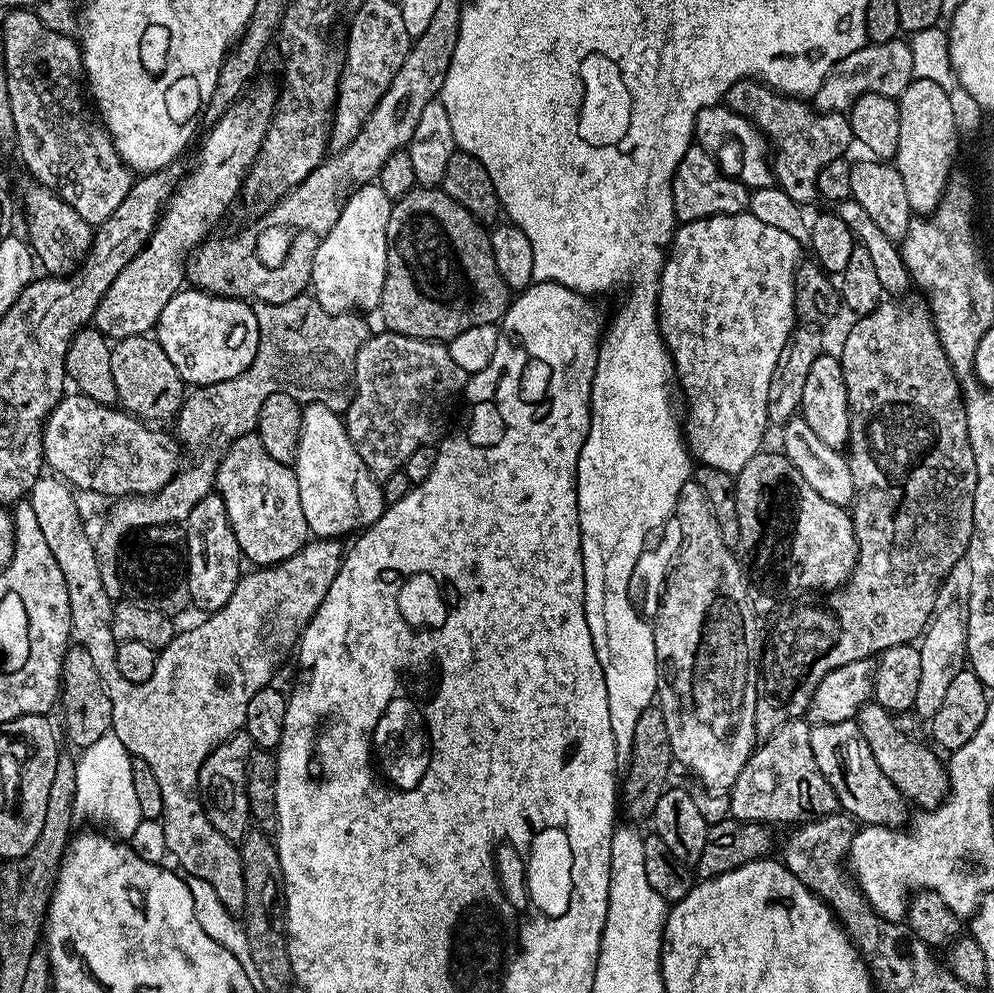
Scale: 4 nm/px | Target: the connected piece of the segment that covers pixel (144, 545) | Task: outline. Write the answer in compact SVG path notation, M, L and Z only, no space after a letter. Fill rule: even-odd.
M159 524L153 528L139 529L127 541L119 557L118 575L120 587L127 599L137 600L148 608L169 614L177 614L184 607L187 609L192 599L188 581L188 542L185 529L175 524Z

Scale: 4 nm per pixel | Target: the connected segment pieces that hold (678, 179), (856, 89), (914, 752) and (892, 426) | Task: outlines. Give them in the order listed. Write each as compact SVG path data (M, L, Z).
M693 146L686 150L682 162L678 162L678 170L672 179L672 205L676 211L677 221L684 222L689 217L701 220L711 216L729 216L747 212L750 189L735 175L727 176L716 165L715 158L711 151Z
M897 38L881 44L865 43L863 48L854 50L854 54L846 54L846 58L828 71L828 77L814 94L815 111L847 113L853 102L867 92L899 98L914 79L913 70L914 54L907 39Z
M869 702L860 707L860 713L856 715L856 724L862 730L862 738L866 738L866 746L870 746L870 754L874 754L874 762L878 762L878 767L882 770L882 774L886 774L886 778L890 778L890 782L894 782L894 786L900 792L901 796L912 800L921 809L937 808L941 800L944 799L948 790L948 769L943 759L939 760L930 749L927 743L915 740L914 738L906 738L895 726L893 713L888 712L883 706L875 702Z
M885 299L876 309L855 321L857 324L844 336L844 345L838 351L838 359L842 366L842 378L848 395L850 412L850 434L846 445L846 457L853 475L855 500L850 505L853 529L857 538L857 562L852 575L843 587L829 591L823 598L824 604L808 604L805 608L796 608L789 616L784 616L776 624L776 629L768 636L768 644L763 645L762 652L768 656L768 676L764 676L764 692L755 689L754 730L757 737L767 738L774 734L786 722L801 719L807 713L810 698L814 698L814 690L818 690L818 682L830 674L838 666L846 666L846 662L858 662L879 657L890 646L910 644L923 637L934 613L937 611L936 599L940 596L940 587L944 579L956 568L956 563L963 561L968 555L970 538L974 530L974 490L978 482L974 450L970 446L970 434L966 426L966 410L959 380L957 380L950 362L946 358L946 350L942 350L942 342L936 333L932 314L923 303L900 305L895 299Z

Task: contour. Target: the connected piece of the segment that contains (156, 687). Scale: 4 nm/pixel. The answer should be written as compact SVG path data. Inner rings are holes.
M44 474L37 479L36 484L32 487L30 499L34 506L34 514L38 518L38 522L42 526L42 534L46 537L46 542L50 546L50 550L54 554L54 562L58 562L58 566L62 570L62 578L66 578L66 586L70 594L70 614L72 615L72 634L75 643L79 647L84 648L90 654L90 658L94 658L94 667L97 668L101 682L104 683L104 689L108 691L108 697L112 703L112 727L110 731L121 739L122 745L125 746L131 757L137 756L142 758L142 762L146 762L150 766L150 770L154 770L154 778L158 778L158 787L162 790L162 802L164 803L164 814L162 817L162 825L165 830L165 846L170 856L177 860L183 871L189 877L205 880L214 891L220 895L221 900L231 901L231 896L236 898L244 895L244 871L242 870L242 858L240 857L239 847L233 841L225 838L221 832L214 830L214 826L210 822L210 818L204 812L204 805L200 803L198 789L198 774L202 762L206 762L206 758L215 748L222 742L226 742L226 738L230 738L235 732L241 731L246 722L246 706L250 706L250 698L254 698L254 694L258 694L258 690L269 687L273 683L272 671L276 668L276 663L280 660L280 652L288 652L297 647L300 639L301 631L305 624L312 619L312 615L318 610L318 606L326 598L326 590L330 590L330 582L334 582L334 578L338 578L338 570L344 561L345 545L336 538L312 538L304 545L300 551L292 555L288 560L284 560L281 564L271 566L260 566L256 572L245 571L241 575L238 586L234 586L234 594L230 594L230 602L226 602L226 606L222 606L217 612L205 615L204 621L201 624L196 624L193 628L188 628L185 632L177 631L173 635L172 640L165 648L159 649L156 657L156 674L151 676L146 682L135 684L134 682L126 682L126 678L122 678L122 674L118 674L118 662L116 661L116 646L117 641L112 633L112 605L113 600L106 594L106 586L102 586L102 578L98 574L98 558L96 557L96 546L93 537L88 537L88 532L84 529L84 520L80 517L80 508L76 505L77 493L65 481L57 478L52 474ZM264 620L268 620L268 636L264 636Z

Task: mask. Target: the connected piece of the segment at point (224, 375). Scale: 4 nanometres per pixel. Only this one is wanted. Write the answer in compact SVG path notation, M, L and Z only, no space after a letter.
M181 290L162 309L154 329L154 339L162 346L162 350L166 350L166 358L174 362L174 370L178 370L185 385L207 386L238 378L238 374L242 374L252 365L260 341L260 327L252 304L247 300L213 296L211 292L199 290Z

